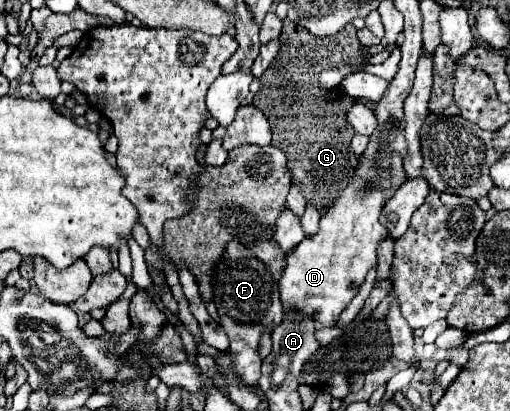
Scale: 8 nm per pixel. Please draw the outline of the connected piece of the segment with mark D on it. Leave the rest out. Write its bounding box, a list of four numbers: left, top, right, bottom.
[279,154,405,326]

